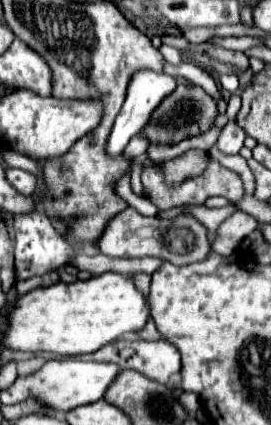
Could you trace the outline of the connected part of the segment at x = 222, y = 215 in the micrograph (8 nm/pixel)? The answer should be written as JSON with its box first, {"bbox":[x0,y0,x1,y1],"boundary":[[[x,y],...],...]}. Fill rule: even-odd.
{"bbox":[185,205,237,229],"boundary":[[[191,205],[189,209],[185,209],[185,213],[197,217],[207,229],[217,229],[227,217],[231,217],[237,209],[233,205],[221,207],[221,209],[209,209],[205,205]]]}

